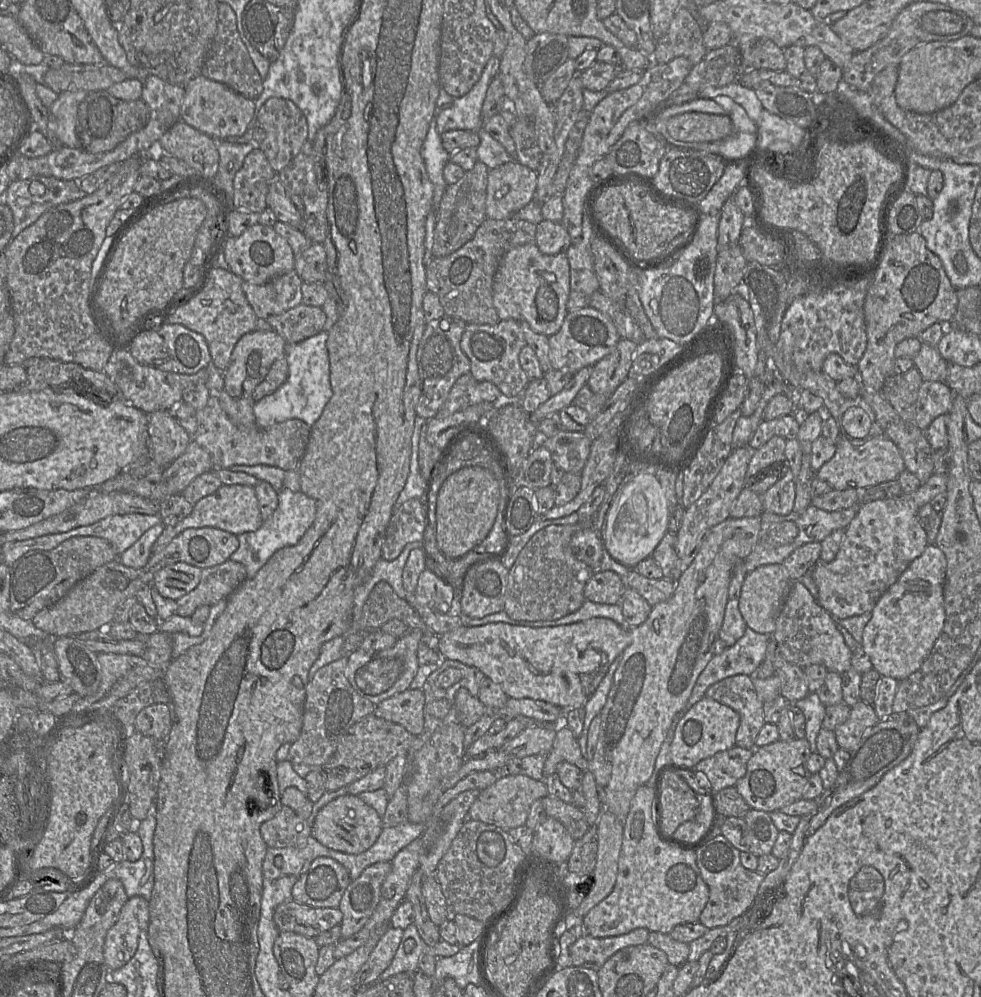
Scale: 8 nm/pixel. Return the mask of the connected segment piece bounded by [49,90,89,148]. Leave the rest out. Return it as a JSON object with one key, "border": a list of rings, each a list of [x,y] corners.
{"border":[[[84,90],[62,92],[49,107],[56,123],[56,135],[63,146],[80,148],[80,140],[76,133],[77,113],[79,104],[88,93]]]}

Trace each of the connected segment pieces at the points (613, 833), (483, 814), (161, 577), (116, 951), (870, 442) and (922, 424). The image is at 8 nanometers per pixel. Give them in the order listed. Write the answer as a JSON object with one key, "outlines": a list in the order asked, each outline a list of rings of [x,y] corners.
{"outlines":[[[[603,810],[596,822],[596,828],[598,849],[593,882],[591,878],[581,904],[577,909],[572,910],[582,918],[612,892],[622,847],[623,823],[614,814]]],[[[524,773],[509,774],[480,791],[468,813],[472,820],[492,824],[508,832],[510,829],[525,825],[532,803],[547,795],[549,794],[544,780],[532,779]]],[[[177,562],[157,571],[152,585],[161,596],[177,601],[199,584],[201,572],[196,566]]],[[[140,896],[129,898],[105,937],[103,954],[109,970],[121,968],[134,956],[140,934],[148,926],[149,902]]],[[[840,433],[833,457],[822,465],[815,476],[826,481],[836,490],[855,488],[861,491],[870,486],[898,479],[905,469],[899,449],[887,436],[874,436],[860,444],[852,444],[848,438],[841,436]]],[[[924,380],[916,402],[916,425],[924,431],[938,416],[948,414],[953,398],[954,393],[946,382]]]]}

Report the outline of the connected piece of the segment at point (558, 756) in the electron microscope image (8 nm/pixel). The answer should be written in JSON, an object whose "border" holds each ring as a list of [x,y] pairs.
{"border":[[[564,712],[564,719],[561,720],[559,729],[556,731],[552,749],[547,755],[543,769],[544,777],[556,773],[557,766],[561,762],[571,763],[584,773],[589,771],[589,762],[581,754],[578,739],[568,727],[566,712]]]}

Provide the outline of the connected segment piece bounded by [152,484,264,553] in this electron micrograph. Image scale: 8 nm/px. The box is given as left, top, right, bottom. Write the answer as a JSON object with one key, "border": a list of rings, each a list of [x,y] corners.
{"border":[[[222,485],[216,492],[200,499],[190,515],[174,526],[164,527],[155,541],[152,553],[161,551],[174,537],[188,528],[214,527],[236,536],[258,530],[263,524],[254,487],[248,485]]]}

